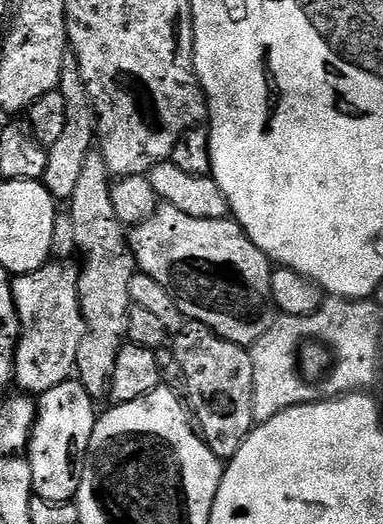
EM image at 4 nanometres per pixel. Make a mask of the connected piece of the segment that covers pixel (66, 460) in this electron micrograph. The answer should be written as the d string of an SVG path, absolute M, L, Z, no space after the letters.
M78 379L57 383L37 401L35 426L31 428L31 443L25 460L31 465L32 494L53 503L74 501L81 487L87 452L97 416L96 398L85 391Z

